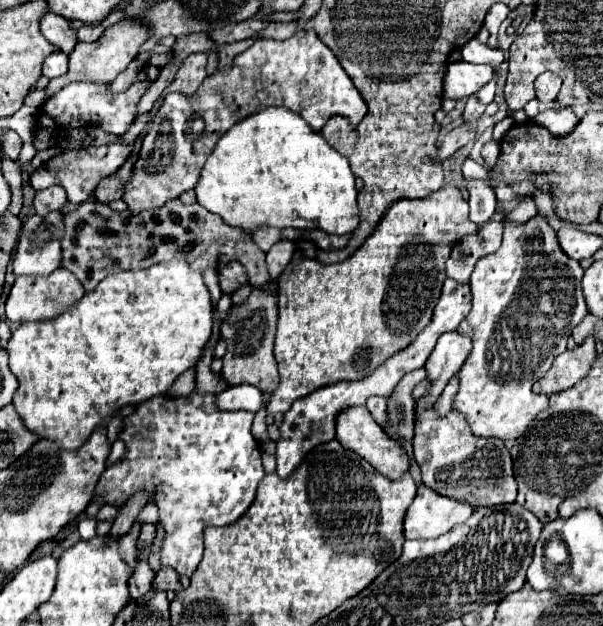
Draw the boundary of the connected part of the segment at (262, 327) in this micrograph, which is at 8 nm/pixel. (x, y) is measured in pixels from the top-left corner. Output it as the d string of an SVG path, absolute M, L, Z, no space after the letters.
M252 288L250 296L242 304L234 304L224 322L222 322L222 340L226 342L226 354L222 358L222 378L226 386L238 386L238 384L252 384L262 394L272 394L278 388L278 366L272 356L274 346L274 334L276 334L276 320L278 320L278 308L276 308L276 294L264 290L264 288Z

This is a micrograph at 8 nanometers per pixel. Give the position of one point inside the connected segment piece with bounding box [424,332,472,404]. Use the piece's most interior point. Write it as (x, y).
(452, 349)

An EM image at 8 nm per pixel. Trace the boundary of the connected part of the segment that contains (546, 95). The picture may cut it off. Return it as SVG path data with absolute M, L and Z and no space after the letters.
M544 72L536 78L534 82L536 86L536 98L540 102L554 102L558 92L560 92L560 86L562 86L562 80L556 76L556 74L550 74L550 72Z

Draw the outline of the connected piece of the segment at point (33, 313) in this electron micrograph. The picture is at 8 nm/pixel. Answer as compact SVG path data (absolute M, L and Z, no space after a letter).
M58 268L48 276L16 276L16 282L6 300L6 316L12 322L50 320L56 314L60 314L66 306L74 304L74 300L80 300L82 296L84 296L82 284L66 268Z

